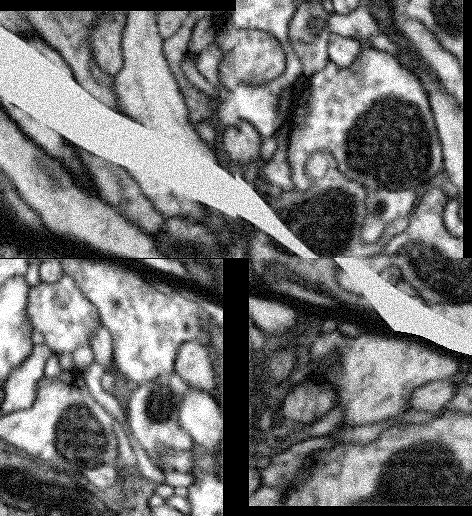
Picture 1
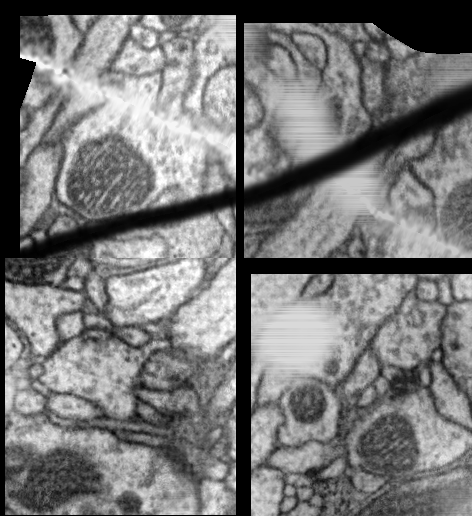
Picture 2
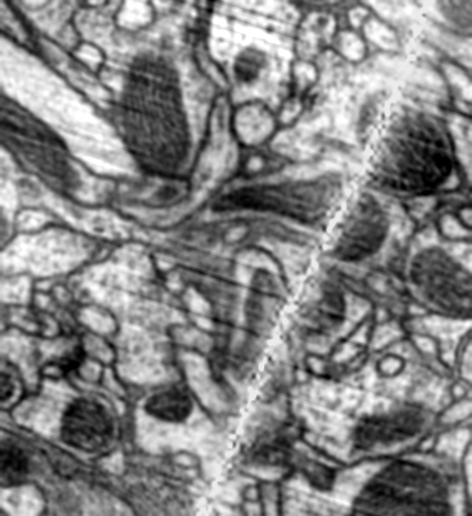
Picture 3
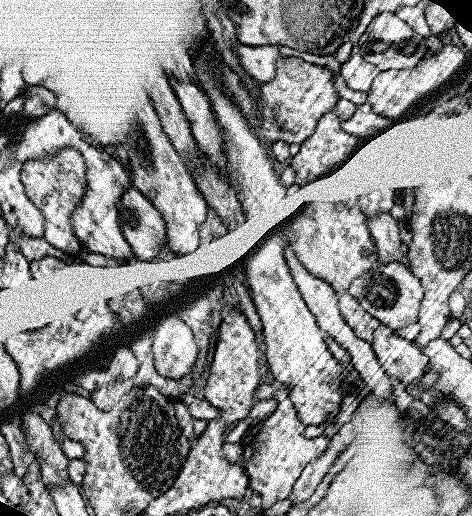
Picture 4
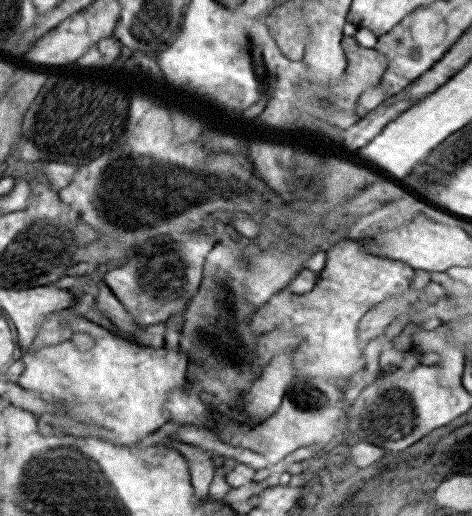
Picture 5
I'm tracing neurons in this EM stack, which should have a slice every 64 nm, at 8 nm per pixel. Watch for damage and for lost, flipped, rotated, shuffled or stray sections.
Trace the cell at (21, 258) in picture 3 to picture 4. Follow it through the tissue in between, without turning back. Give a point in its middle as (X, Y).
(303, 92)

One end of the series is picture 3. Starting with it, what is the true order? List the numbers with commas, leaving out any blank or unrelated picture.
3, 5, 1, 2, 4

